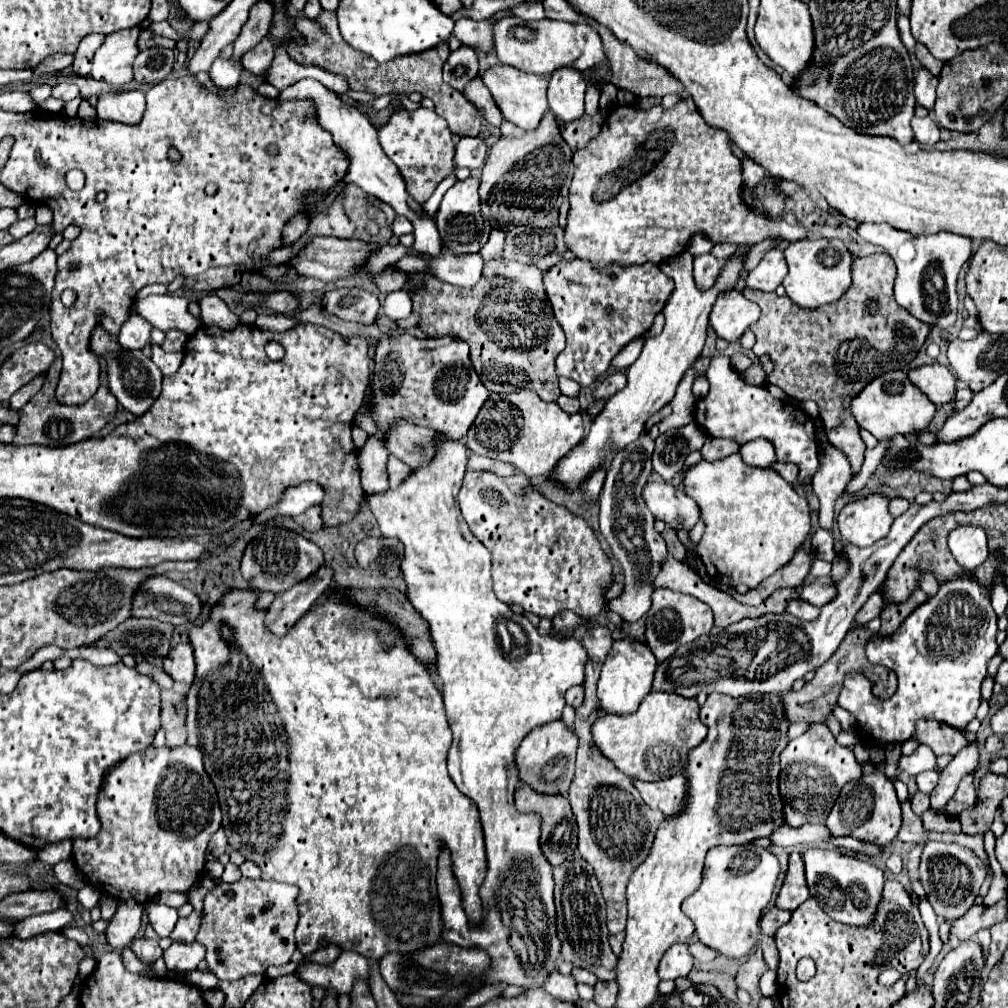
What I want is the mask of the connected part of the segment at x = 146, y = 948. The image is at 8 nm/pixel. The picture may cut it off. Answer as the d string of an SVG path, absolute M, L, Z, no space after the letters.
M138 938L130 944L132 952L142 960L142 962L154 962L162 956L162 948L158 946L158 940L150 940L150 938Z

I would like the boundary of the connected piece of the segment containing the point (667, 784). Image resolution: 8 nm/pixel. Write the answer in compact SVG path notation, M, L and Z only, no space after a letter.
M676 774L660 782L640 782L634 780L634 786L640 790L640 796L650 808L662 810L666 816L680 814L684 798L688 796L688 778L686 774Z

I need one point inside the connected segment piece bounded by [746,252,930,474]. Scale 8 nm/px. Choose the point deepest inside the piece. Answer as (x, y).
(875, 334)

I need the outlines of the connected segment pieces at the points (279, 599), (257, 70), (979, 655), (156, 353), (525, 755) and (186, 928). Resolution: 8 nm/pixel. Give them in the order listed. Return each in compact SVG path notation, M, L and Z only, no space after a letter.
M324 564L320 566L320 570L316 570L316 574L312 574L312 578L306 578L292 590L278 594L266 614L268 630L276 636L286 634L290 626L294 626L294 622L312 608L312 604L324 594L324 590L328 590L328 586L332 584L332 574L334 570Z
M272 36L264 38L254 50L250 50L242 56L244 68L252 74L258 74L258 76L268 72L272 60L274 60L274 38Z
M958 526L950 532L948 546L962 566L962 574L942 582L938 592L918 606L892 636L876 636L864 644L866 658L872 664L882 664L896 672L898 690L890 698L880 700L872 694L872 686L862 674L846 678L842 686L838 706L856 716L858 728L872 738L872 746L906 742L918 718L938 718L958 730L964 730L976 718L986 664L998 652L998 616L990 604L990 590L972 576L972 570L988 558L986 532L980 526Z
M152 344L152 358L162 368L164 376L172 376L184 358L184 352L164 352L158 344Z
M562 720L548 722L532 730L520 744L516 754L516 766L520 766L520 780L530 784L540 794L568 794L568 786L574 776L578 736Z
M192 912L188 918L180 918L176 922L176 928L172 930L170 938L174 942L194 942L196 940L196 932L200 928L200 920L202 920L202 916L198 912Z

